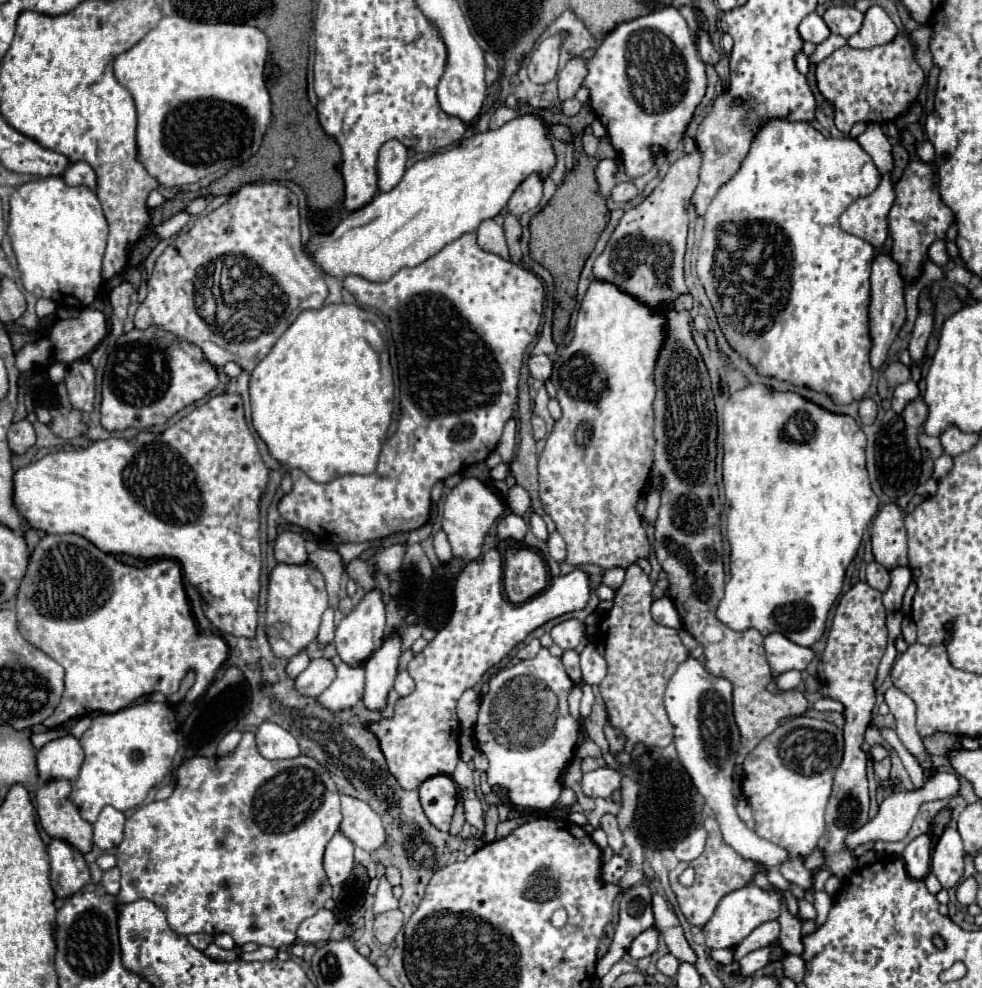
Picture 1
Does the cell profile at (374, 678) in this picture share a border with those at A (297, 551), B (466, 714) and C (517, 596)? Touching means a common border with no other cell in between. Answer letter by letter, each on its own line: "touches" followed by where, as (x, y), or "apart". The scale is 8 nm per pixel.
A: apart
B: apart
C: apart

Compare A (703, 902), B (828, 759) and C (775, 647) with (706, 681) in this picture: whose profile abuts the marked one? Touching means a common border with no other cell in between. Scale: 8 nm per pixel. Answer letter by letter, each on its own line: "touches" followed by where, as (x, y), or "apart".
A: touches (732, 847)
B: touches (773, 843)
C: apart

